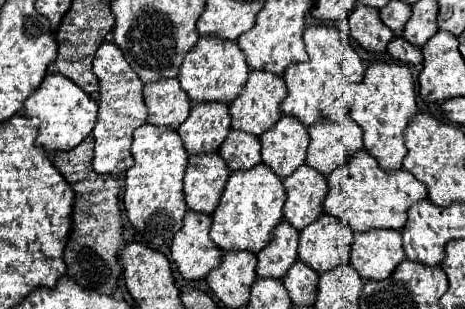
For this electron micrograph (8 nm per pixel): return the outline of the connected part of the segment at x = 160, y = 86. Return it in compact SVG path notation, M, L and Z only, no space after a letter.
M178 78L160 80L144 86L144 102L148 106L148 122L154 126L168 126L178 130L188 118L192 102L178 84Z

